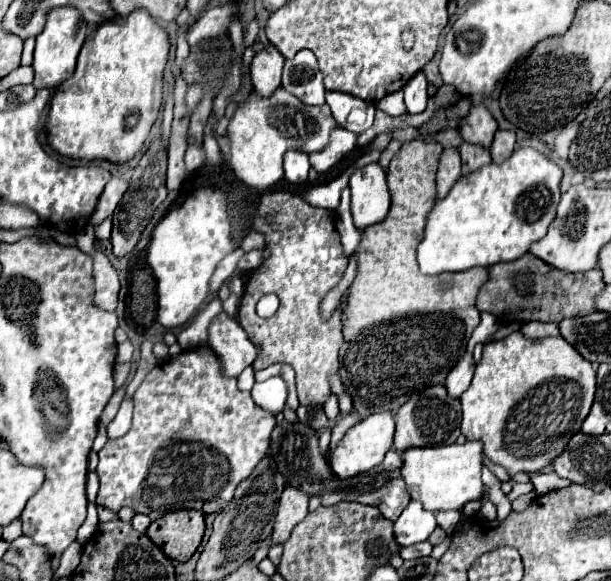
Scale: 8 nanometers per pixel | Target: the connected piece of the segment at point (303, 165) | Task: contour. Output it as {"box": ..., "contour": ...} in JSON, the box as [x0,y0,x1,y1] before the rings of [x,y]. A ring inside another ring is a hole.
{"box":[283,151,311,185],"contour":[[[289,151],[283,157],[283,169],[285,169],[285,179],[293,185],[303,185],[307,183],[307,173],[311,169],[309,157],[301,151]]]}

